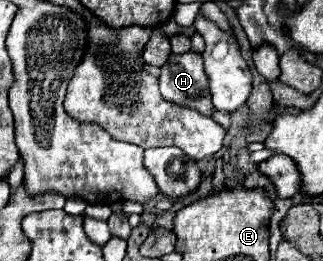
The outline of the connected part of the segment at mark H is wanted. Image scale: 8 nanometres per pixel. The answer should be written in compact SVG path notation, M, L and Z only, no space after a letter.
M195 52L171 54L161 66L159 90L167 102L193 108L205 116L213 116L211 94L207 90L207 74L203 60Z

